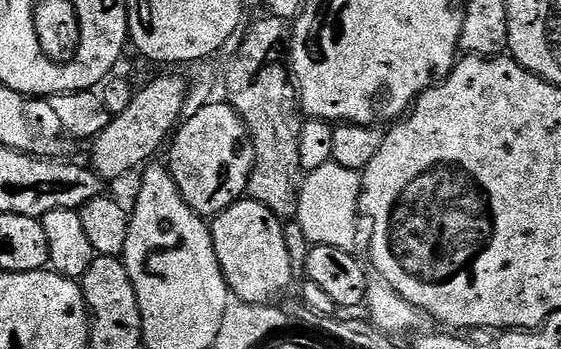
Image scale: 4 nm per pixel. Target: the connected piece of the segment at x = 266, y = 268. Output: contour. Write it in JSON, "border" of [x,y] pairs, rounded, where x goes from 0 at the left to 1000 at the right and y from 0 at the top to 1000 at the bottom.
{"border":[[[447,567],[419,573],[376,633],[381,728],[389,728],[399,805],[412,845],[442,871],[472,871],[490,862],[497,837],[520,814],[524,782],[517,728],[510,719],[506,642],[497,619],[467,579]]]}

